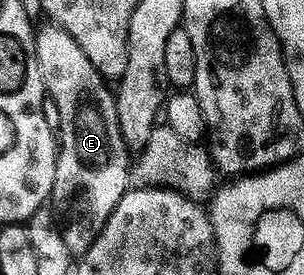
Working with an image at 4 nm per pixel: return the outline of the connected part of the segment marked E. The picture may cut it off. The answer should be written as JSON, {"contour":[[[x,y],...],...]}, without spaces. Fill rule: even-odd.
{"contour":[[[50,23],[40,24],[35,30],[35,50],[37,51],[37,63],[41,67],[41,75],[43,76],[43,87],[46,96],[57,105],[58,114],[60,116],[60,125],[57,130],[57,156],[55,158],[55,178],[53,179],[53,191],[51,192],[49,201],[53,208],[53,213],[61,222],[61,232],[67,249],[72,255],[82,255],[93,243],[93,239],[97,239],[97,235],[101,231],[101,227],[105,227],[105,223],[109,219],[109,215],[113,213],[113,207],[117,207],[117,203],[127,194],[131,183],[131,165],[129,164],[129,150],[125,139],[121,133],[121,123],[117,117],[117,103],[115,102],[115,93],[109,86],[108,78],[102,77],[97,71],[97,67],[93,67],[93,63],[89,63],[89,58],[85,56],[85,51],[81,51],[81,47],[77,47],[77,39],[73,39],[73,35],[69,35],[69,31],[65,31],[60,25],[52,25]]]}

